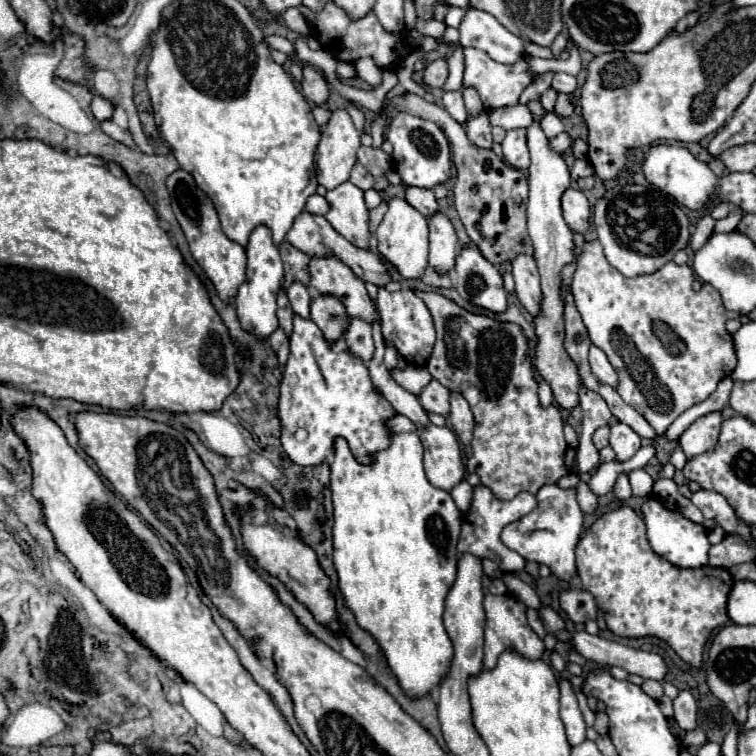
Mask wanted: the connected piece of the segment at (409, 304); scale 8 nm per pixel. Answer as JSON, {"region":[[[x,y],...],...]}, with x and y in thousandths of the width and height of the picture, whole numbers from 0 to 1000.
{"region":[[[508,380],[500,382],[500,398],[497,398],[503,422],[505,422],[505,443],[508,451],[521,456],[526,467],[545,483],[563,483],[563,475],[569,475],[569,467],[574,462],[574,427],[566,406],[558,396],[553,396],[542,382],[532,382],[526,388],[516,388]]]}

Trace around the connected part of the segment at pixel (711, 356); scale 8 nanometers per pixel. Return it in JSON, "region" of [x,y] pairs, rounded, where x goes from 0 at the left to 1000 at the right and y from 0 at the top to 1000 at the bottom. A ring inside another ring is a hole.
{"region":[[[791,319],[772,324],[772,335],[765,343],[757,369],[759,398],[778,435],[780,451],[804,470],[817,493],[820,525],[836,536],[870,575],[876,575],[899,546],[921,533],[929,533],[939,520],[944,520],[947,509],[974,485],[968,443],[958,435],[958,427],[960,422],[974,422],[976,417],[955,403],[952,388],[944,380],[929,377],[929,385],[921,388],[915,374],[915,356],[910,351],[894,351],[892,345],[860,364],[844,364],[836,369],[825,366],[807,353]]]}

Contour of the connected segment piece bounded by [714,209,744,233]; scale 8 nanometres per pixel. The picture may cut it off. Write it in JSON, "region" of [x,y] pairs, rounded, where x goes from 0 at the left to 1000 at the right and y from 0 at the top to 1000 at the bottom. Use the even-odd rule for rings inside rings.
{"region":[[[974,276],[974,279],[968,279],[960,290],[950,290],[947,292],[947,300],[944,300],[944,306],[950,306],[950,308],[963,308],[963,306],[971,306],[974,303],[974,298],[976,298],[976,292],[981,290],[981,276]]]}

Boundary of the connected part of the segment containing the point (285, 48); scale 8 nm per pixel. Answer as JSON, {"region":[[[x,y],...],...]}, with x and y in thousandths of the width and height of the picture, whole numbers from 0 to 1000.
{"region":[[[352,49],[352,57],[354,57],[354,62],[360,62],[360,65],[368,65],[368,67],[373,67],[373,70],[378,70],[378,73],[389,73],[392,70],[392,65],[389,65],[389,57],[386,54],[381,54],[381,52],[376,52],[376,49]]]}

